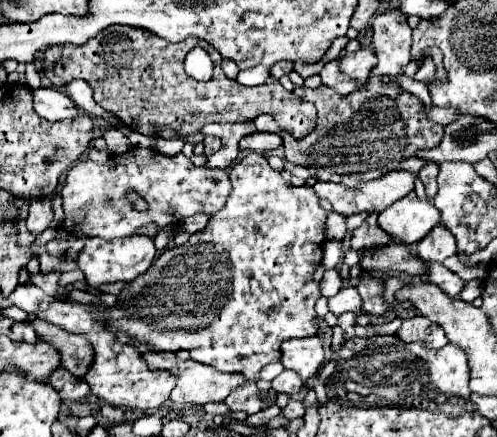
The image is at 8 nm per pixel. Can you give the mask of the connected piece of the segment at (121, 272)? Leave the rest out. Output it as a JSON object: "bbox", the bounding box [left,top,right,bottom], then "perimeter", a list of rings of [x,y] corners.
{"bbox":[77,236,157,286],"perimeter":[[[127,236],[121,240],[101,240],[101,238],[89,238],[85,242],[85,248],[81,250],[77,264],[85,272],[87,284],[89,286],[99,286],[99,284],[109,284],[109,282],[131,282],[139,274],[143,274],[155,260],[157,248],[149,236]]]}

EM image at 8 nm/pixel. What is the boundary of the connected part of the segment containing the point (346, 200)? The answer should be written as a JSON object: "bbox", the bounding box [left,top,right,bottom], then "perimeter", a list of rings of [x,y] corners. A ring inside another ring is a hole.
{"bbox":[313,170,417,216],"perimeter":[[[393,170],[393,172],[387,172],[387,174],[379,176],[379,178],[375,178],[375,180],[361,182],[361,184],[357,184],[353,188],[319,180],[319,182],[313,184],[313,190],[315,190],[315,194],[319,194],[319,198],[327,198],[335,212],[339,212],[343,216],[351,216],[351,214],[357,214],[357,212],[381,212],[381,210],[385,210],[395,200],[407,196],[415,188],[415,178],[417,178],[415,172]]]}

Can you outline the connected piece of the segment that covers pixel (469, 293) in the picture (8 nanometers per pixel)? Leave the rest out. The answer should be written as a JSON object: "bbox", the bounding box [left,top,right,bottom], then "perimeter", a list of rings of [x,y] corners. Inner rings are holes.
{"bbox":[459,280,481,302],"perimeter":[[[471,280],[465,284],[465,288],[459,292],[459,298],[465,302],[473,302],[481,294],[481,280]]]}

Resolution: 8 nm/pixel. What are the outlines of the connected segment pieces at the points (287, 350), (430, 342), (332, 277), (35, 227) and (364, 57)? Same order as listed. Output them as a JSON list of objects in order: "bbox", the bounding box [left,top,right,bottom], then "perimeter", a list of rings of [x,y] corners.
[{"bbox":[281,336,325,382],"perimeter":[[[319,336],[291,338],[283,342],[281,354],[283,354],[281,356],[283,366],[295,370],[303,378],[303,382],[313,378],[325,362],[325,350],[321,346]]]},{"bbox":[397,314,449,348],"perimeter":[[[419,314],[409,320],[403,320],[401,328],[397,330],[397,336],[403,342],[423,342],[427,348],[443,348],[449,342],[441,326]]]},{"bbox":[321,269,341,297],"perimeter":[[[336,269],[325,270],[325,276],[321,280],[321,294],[325,297],[333,297],[337,294],[339,288],[341,288],[341,278],[339,278]]]},{"bbox":[25,198,53,236],"perimeter":[[[43,198],[43,200],[33,200],[29,206],[29,216],[25,220],[27,230],[33,236],[39,236],[53,220],[53,210],[51,210],[51,200]]]},{"bbox":[341,48,377,86],"perimeter":[[[361,48],[357,52],[347,52],[341,58],[341,72],[355,80],[357,86],[363,86],[371,74],[371,70],[377,66],[377,56],[373,50]]]}]

